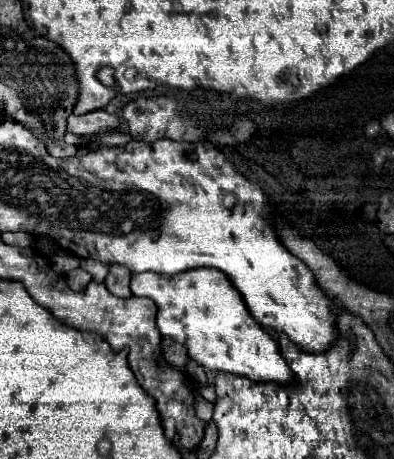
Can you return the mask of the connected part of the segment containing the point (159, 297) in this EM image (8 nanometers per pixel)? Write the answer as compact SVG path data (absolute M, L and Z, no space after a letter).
M194 268L184 272L182 276L168 276L168 274L158 274L158 272L142 272L142 274L132 274L130 290L134 296L148 296L156 302L158 306L158 328L164 338L174 338L176 342L184 344L188 350L188 356L194 358L200 366L206 370L218 370L218 372L228 372L236 376L246 376L252 382L278 382L282 386L292 384L294 376L286 364L286 360L280 354L278 342L262 328L258 322L250 316L246 310L246 304L238 290L234 290L232 282L222 274L220 270L214 268Z

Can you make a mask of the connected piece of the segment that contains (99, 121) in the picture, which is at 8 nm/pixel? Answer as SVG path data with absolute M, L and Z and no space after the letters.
M94 110L82 116L70 114L68 116L68 126L66 132L72 132L76 136L84 136L84 134L100 134L106 130L112 130L119 126L119 117L116 114L108 114L106 110Z

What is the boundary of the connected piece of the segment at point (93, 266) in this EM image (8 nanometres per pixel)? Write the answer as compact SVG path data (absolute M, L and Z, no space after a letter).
M90 258L82 260L82 262L80 262L80 268L84 268L86 272L90 272L92 278L98 280L98 282L104 282L104 278L106 278L106 274L108 274L108 266L106 266L106 264L102 264L102 262L98 262L98 260L90 260Z

